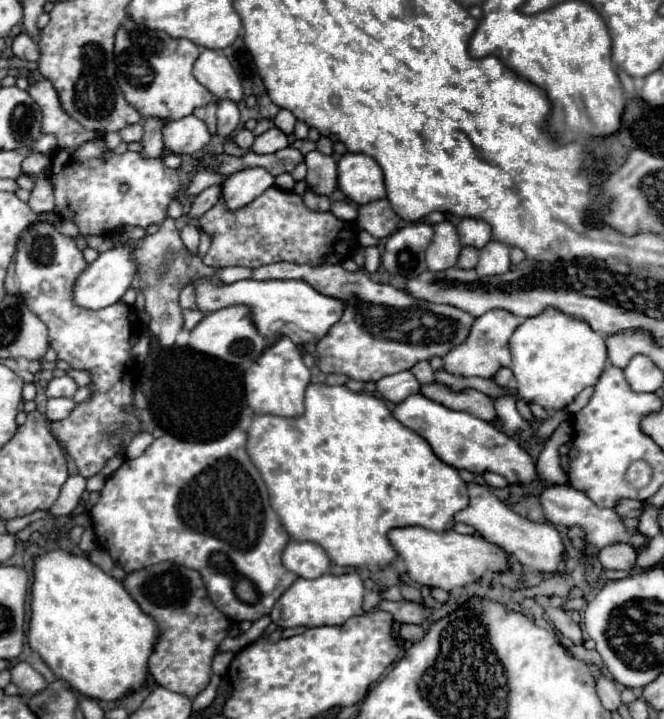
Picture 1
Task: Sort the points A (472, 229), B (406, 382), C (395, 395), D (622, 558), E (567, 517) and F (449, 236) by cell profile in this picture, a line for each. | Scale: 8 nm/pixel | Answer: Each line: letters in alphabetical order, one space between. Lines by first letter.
A
B C
D
E
F

